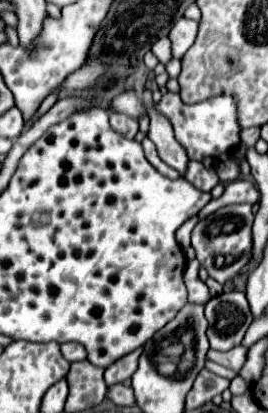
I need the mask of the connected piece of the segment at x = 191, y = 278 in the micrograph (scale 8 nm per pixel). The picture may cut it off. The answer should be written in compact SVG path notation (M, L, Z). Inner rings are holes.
M197 259L188 261L187 265L185 265L185 271L183 271L183 283L187 287L189 301L205 301L207 303L211 299L211 295L209 295L207 285L197 275L200 267L201 265Z

